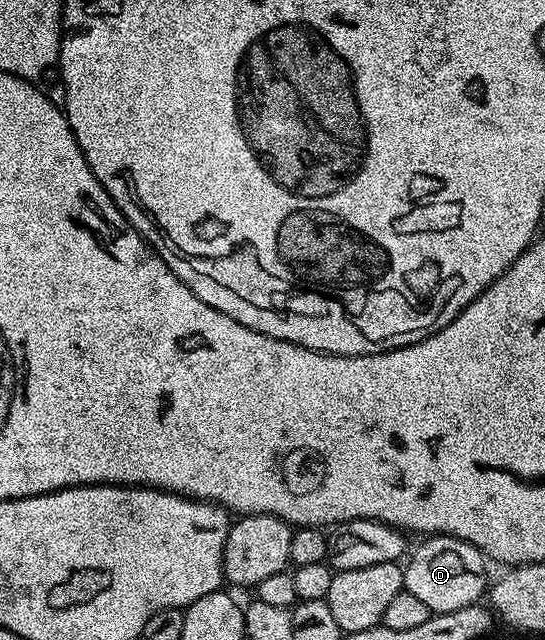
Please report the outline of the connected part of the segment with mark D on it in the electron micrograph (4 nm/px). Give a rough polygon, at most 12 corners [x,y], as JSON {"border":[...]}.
{"border":[[448,534],[420,542],[404,587],[432,612],[476,605],[489,562]]}

